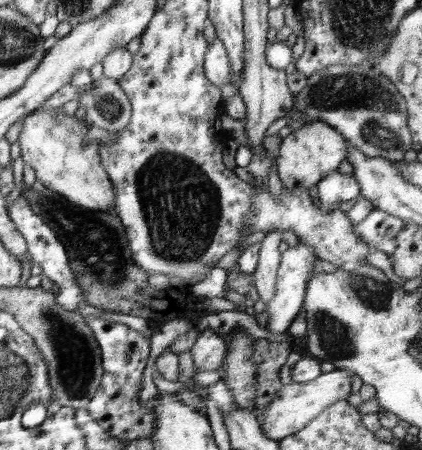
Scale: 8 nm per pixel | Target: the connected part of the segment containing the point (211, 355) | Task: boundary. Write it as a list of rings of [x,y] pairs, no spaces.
[[[213,330],[199,332],[189,352],[192,355],[197,372],[220,370],[226,355],[227,346],[222,336]]]

